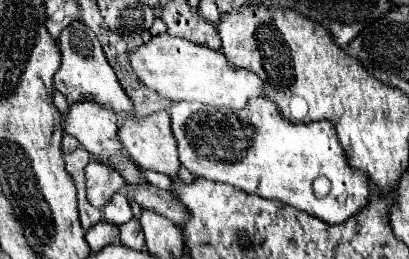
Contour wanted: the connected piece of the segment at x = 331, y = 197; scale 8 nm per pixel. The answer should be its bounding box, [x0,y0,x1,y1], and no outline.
[169,98,371,224]

